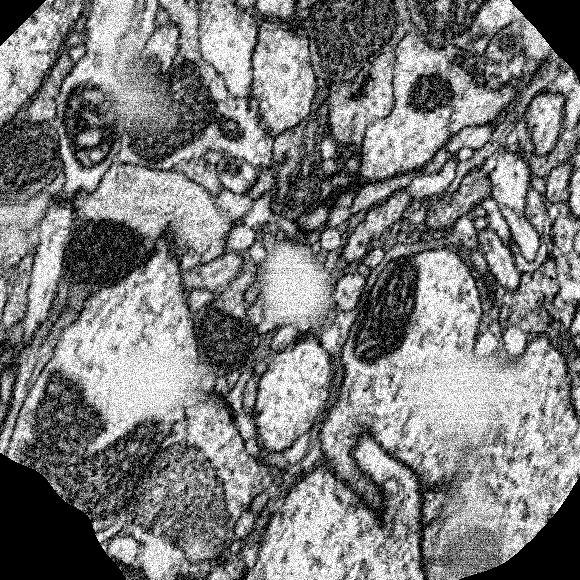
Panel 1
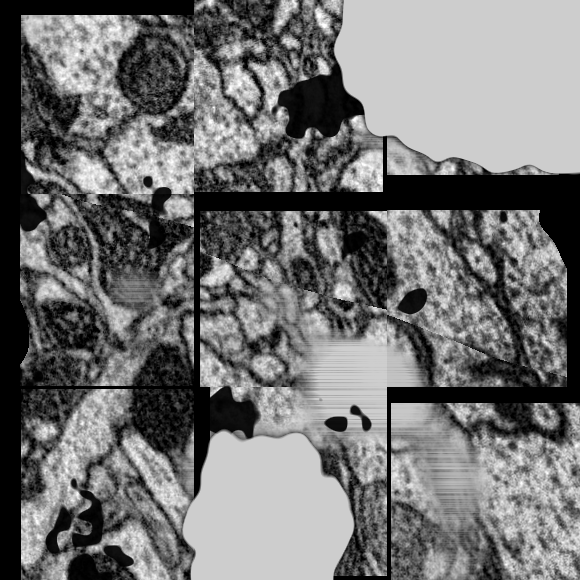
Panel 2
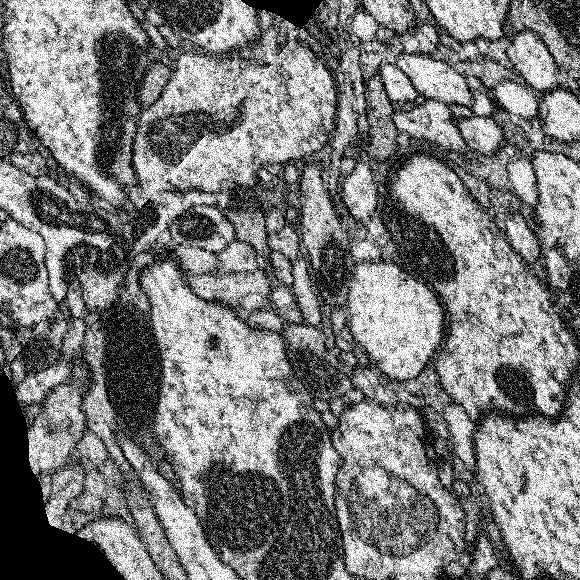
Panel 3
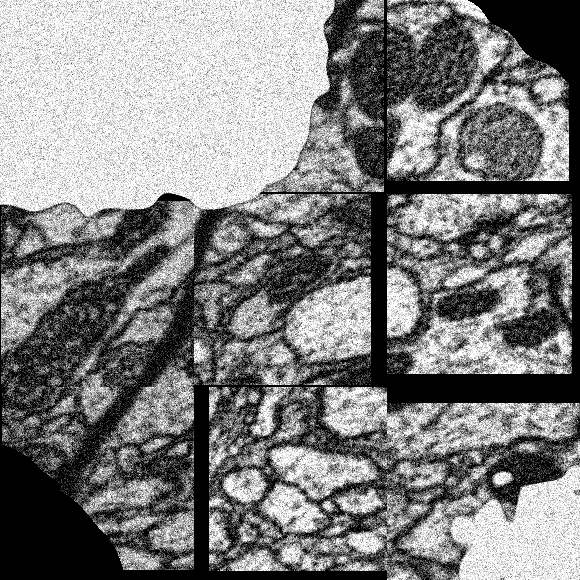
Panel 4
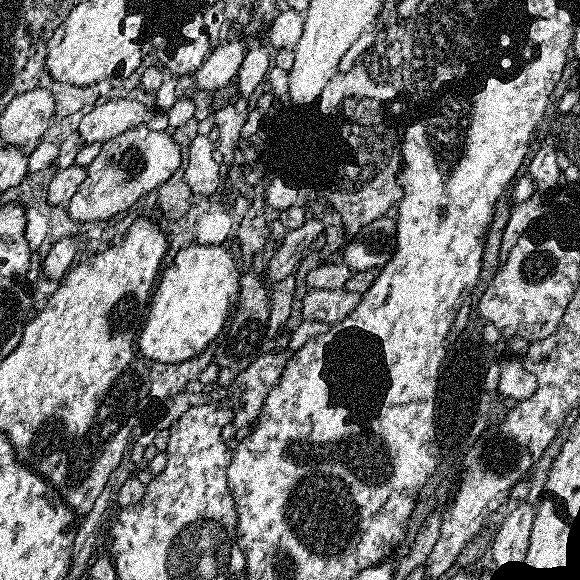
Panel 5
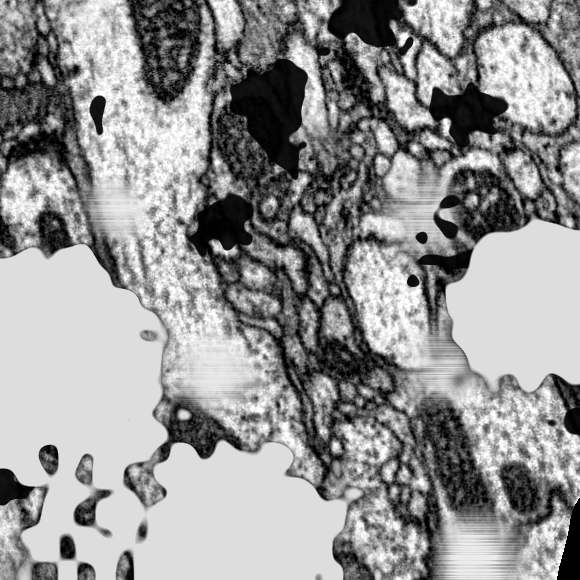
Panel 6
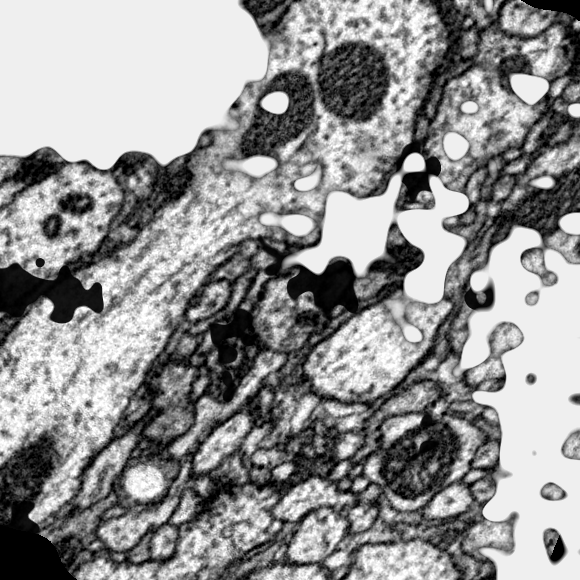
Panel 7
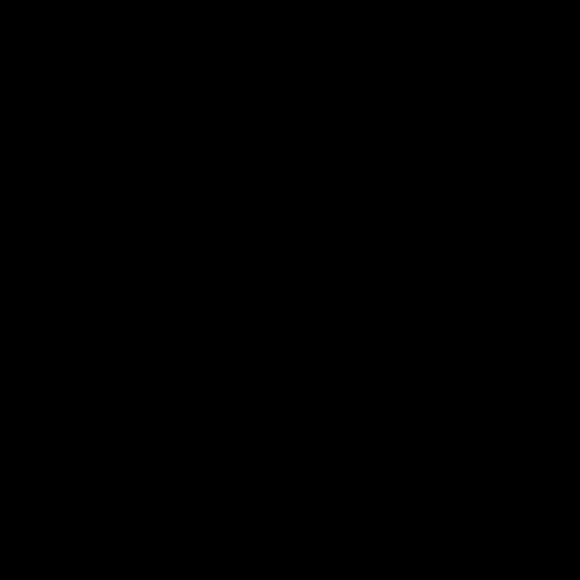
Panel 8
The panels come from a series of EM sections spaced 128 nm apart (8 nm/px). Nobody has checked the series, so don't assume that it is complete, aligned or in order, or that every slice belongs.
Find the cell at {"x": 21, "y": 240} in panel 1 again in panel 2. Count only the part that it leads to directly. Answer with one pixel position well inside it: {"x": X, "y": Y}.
{"x": 101, "y": 484}

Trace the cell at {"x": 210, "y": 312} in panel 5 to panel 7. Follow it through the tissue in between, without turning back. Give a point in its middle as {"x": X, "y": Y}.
{"x": 369, "y": 354}

